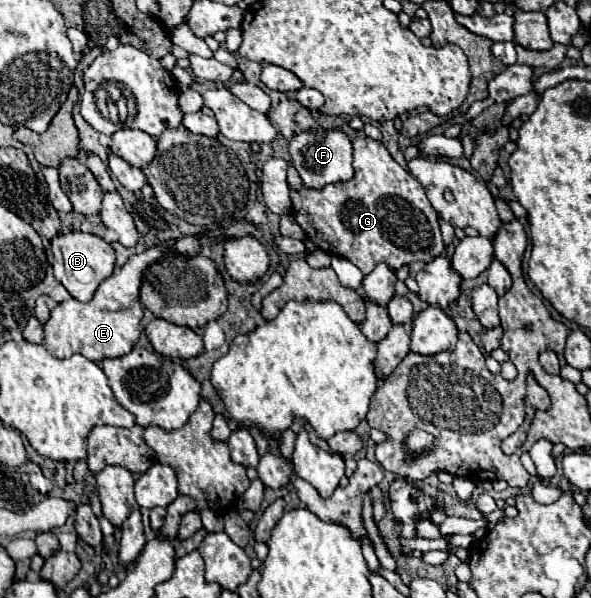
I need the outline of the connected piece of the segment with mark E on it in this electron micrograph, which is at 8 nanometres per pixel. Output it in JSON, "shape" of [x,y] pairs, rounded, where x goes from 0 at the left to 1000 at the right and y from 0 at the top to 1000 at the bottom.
{"shape":[[[311,393],[294,410],[271,413],[271,416],[247,416],[244,423],[223,426],[210,446],[193,450],[193,457],[169,473],[156,503],[139,507],[129,500],[115,500],[95,510],[85,523],[85,533],[74,540],[78,564],[71,577],[81,584],[85,594],[98,600],[112,600],[125,590],[139,590],[152,604],[173,604],[179,597],[206,597],[220,590],[230,570],[237,567],[240,507],[237,507],[234,487],[237,487],[244,450],[261,436],[274,433],[274,426],[284,416],[298,416],[301,423],[311,423],[311,426],[328,426],[338,420],[338,413],[342,413],[338,400],[332,400],[328,393]]]}

